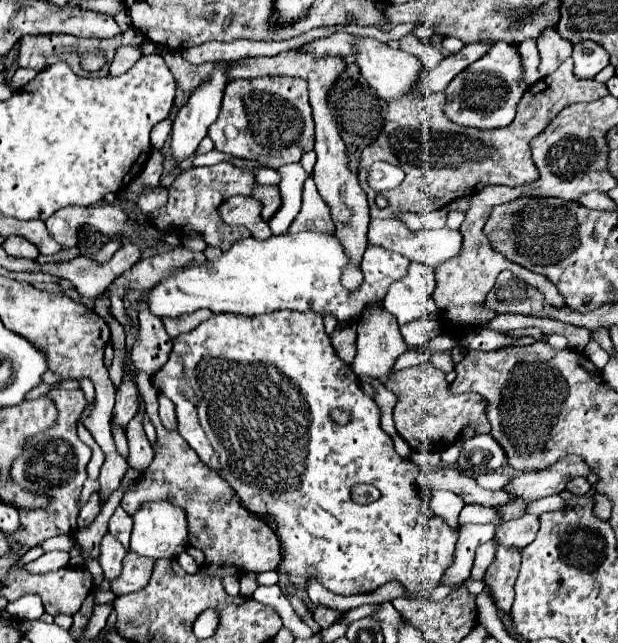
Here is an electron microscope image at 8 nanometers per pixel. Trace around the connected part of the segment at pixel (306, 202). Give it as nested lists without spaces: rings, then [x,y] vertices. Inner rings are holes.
[[[312,176],[304,184],[304,196],[302,196],[302,210],[296,216],[296,220],[290,226],[290,232],[304,232],[304,230],[316,230],[322,233],[334,233],[335,225],[332,224],[330,208],[320,198],[316,184]]]

